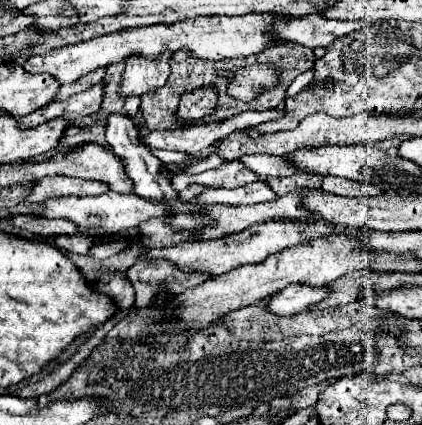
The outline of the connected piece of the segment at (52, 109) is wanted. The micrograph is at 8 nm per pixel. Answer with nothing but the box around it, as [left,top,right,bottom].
[17,85,103,129]

